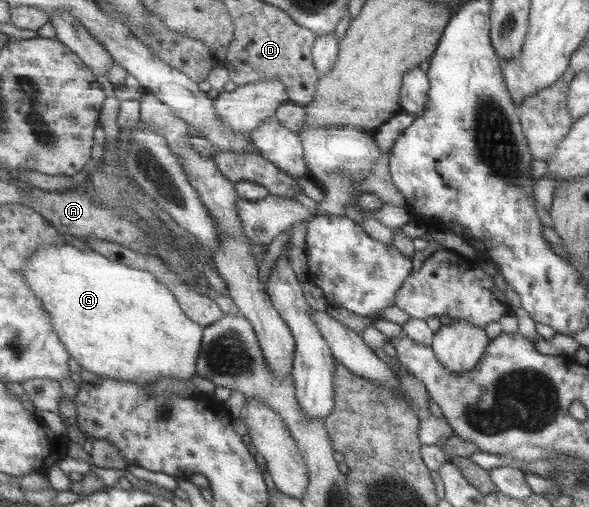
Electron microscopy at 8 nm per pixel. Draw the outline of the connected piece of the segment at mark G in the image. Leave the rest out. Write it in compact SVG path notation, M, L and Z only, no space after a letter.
M48 245L28 258L23 277L44 301L71 357L96 376L148 385L160 377L180 381L196 375L203 327L186 317L154 273L114 263L94 250Z

